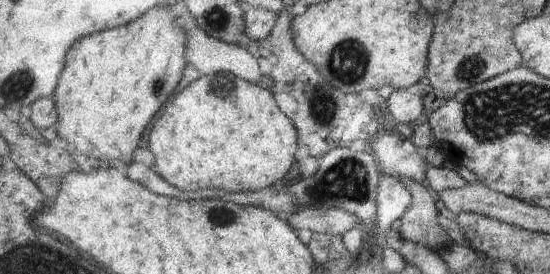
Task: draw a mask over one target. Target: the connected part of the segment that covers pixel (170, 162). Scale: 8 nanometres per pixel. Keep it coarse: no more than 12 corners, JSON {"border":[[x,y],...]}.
{"border":[[200,76],[149,136],[183,191],[263,190],[301,145],[274,93]]}

